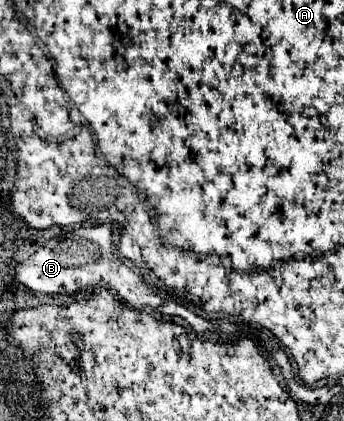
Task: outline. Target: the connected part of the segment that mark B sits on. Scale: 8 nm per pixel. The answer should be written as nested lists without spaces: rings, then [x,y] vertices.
[[[100,224],[90,228],[76,228],[60,238],[52,238],[46,246],[38,248],[26,262],[16,266],[16,280],[34,292],[44,294],[76,294],[92,288],[106,288],[120,296],[132,308],[144,308],[150,298],[148,288],[140,282],[118,256],[112,258],[112,224]]]

